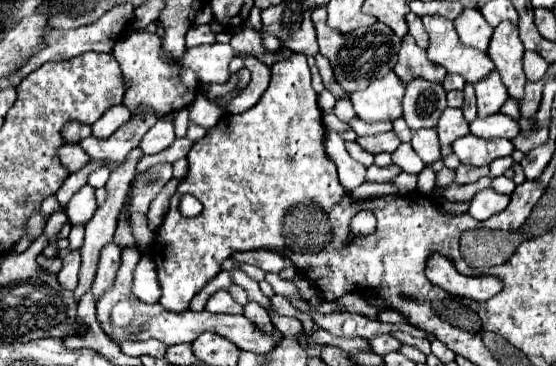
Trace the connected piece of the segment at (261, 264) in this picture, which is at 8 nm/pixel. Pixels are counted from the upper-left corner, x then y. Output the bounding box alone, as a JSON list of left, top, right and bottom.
[232,250,286,272]

